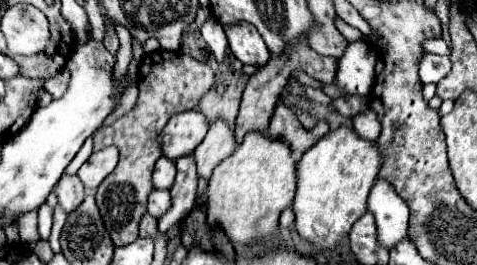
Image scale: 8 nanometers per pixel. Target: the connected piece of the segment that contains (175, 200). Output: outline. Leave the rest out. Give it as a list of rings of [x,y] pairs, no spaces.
[[[193,155],[179,157],[175,165],[177,177],[171,187],[171,209],[167,209],[167,213],[159,217],[159,233],[167,233],[169,227],[181,221],[191,211],[197,197],[197,171]]]

